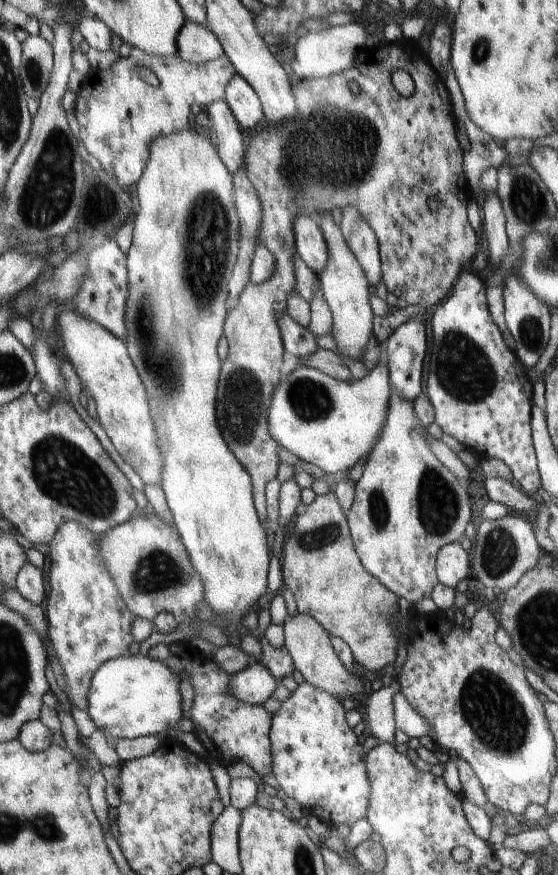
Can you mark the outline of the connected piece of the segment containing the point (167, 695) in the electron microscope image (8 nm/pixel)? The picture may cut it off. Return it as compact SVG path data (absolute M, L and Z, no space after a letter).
M138 654L137 656L130 655L128 658L115 658L102 664L94 673L90 683L87 712L97 728L102 728L112 738L147 737L172 729L175 734L170 734L168 739L179 740L183 748L186 746L190 752L194 752L200 757L207 754L201 740L198 740L193 732L180 730L180 724L182 724L180 720L184 720L184 715L179 676L175 675L166 664L162 664L154 658L143 657Z

